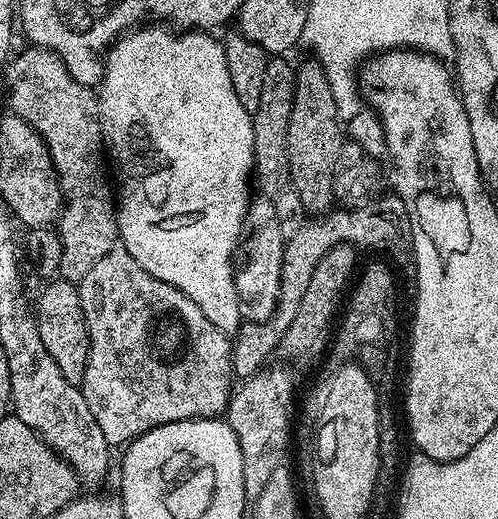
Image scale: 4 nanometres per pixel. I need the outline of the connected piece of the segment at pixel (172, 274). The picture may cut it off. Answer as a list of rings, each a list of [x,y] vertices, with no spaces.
[[[147,24],[116,37],[105,55],[103,80],[97,87],[97,97],[103,144],[117,183],[118,241],[129,252],[129,256],[133,256],[133,260],[137,260],[137,264],[141,264],[141,268],[149,272],[149,276],[157,276],[157,280],[165,280],[165,284],[173,284],[173,288],[185,292],[185,296],[189,296],[189,300],[193,300],[193,304],[197,304],[197,308],[205,312],[205,320],[209,320],[213,328],[217,328],[222,334],[234,336],[239,333],[243,322],[237,304],[233,259],[245,234],[243,221],[247,218],[247,197],[251,190],[253,194],[253,114],[245,108],[245,104],[241,104],[241,100],[237,100],[237,92],[233,92],[233,84],[229,80],[229,64],[225,60],[223,43],[218,37],[215,39],[210,38],[211,36],[207,32],[176,32],[159,24]]]

